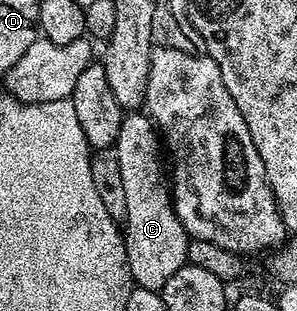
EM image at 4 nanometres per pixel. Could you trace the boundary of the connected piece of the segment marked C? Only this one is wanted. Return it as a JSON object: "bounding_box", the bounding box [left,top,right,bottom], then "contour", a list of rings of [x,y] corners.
{"bounding_box":[113,112,190,291],"contour":[[[131,112],[124,115],[121,132],[115,139],[113,152],[124,178],[124,193],[126,204],[126,220],[123,226],[123,235],[126,246],[126,256],[131,279],[135,286],[162,291],[165,281],[176,270],[186,265],[187,250],[190,235],[176,216],[174,202],[171,199],[170,185],[165,173],[165,164],[161,162],[163,146],[157,128],[150,117],[143,112]]]}

